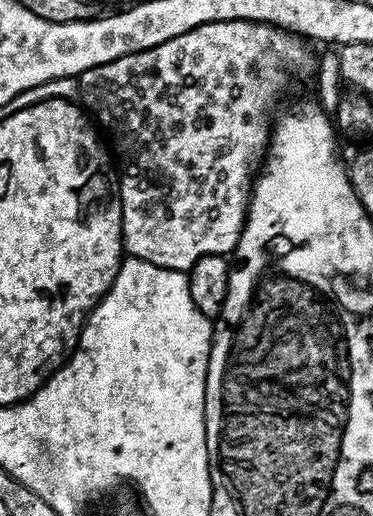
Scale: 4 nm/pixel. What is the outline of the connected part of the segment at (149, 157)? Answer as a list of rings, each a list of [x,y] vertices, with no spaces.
[[[252,20],[210,22],[206,26],[198,26],[186,34],[178,34],[178,38],[170,38],[170,42],[162,42],[162,46],[154,46],[150,50],[126,54],[126,58],[118,58],[114,62],[94,66],[78,77],[81,96],[79,99],[82,101],[83,107],[91,113],[95,123],[101,129],[104,127],[112,135],[113,145],[111,144],[111,147],[114,152],[114,147],[116,147],[116,152],[120,155],[118,179],[120,182],[120,205],[122,206],[122,238],[124,239],[124,251],[128,256],[142,258],[146,262],[154,262],[154,266],[162,266],[187,274],[192,271],[194,262],[198,262],[198,258],[228,256],[235,253],[238,238],[242,234],[244,222],[248,218],[250,177],[261,167],[272,139],[274,124],[272,111],[275,110],[276,103],[279,102],[280,95],[283,94],[284,87],[288,84],[288,79],[295,72],[300,72],[307,66],[307,46],[309,47],[295,32],[289,32],[271,24],[255,24]]]

